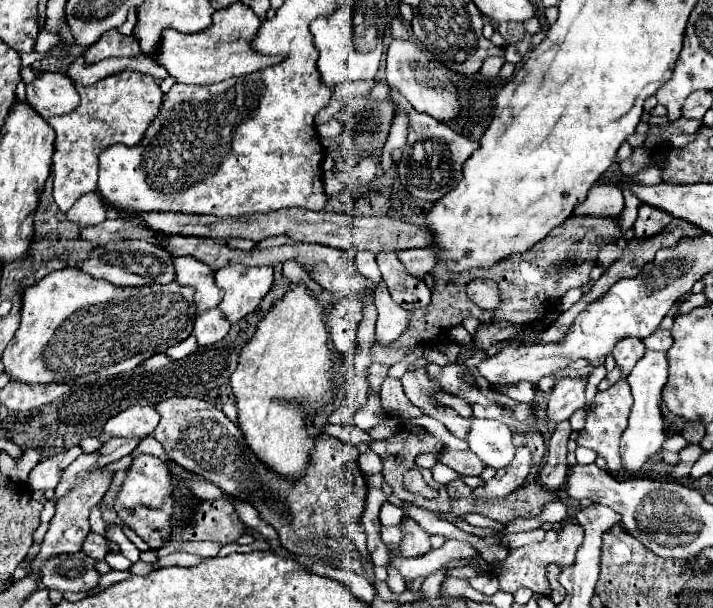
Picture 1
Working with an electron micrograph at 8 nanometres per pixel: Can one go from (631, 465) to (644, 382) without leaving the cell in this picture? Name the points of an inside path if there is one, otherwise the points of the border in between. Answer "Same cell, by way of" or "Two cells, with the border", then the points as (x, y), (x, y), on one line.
Same cell, by way of (637, 424)

